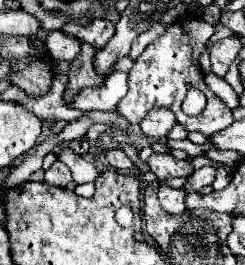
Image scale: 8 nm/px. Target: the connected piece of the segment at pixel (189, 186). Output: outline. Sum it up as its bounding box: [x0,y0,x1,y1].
[183,166,215,192]

